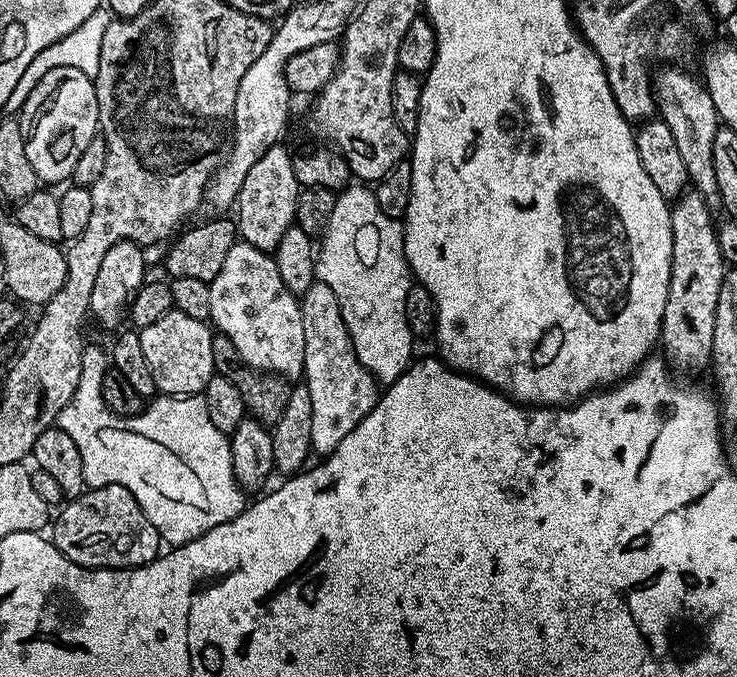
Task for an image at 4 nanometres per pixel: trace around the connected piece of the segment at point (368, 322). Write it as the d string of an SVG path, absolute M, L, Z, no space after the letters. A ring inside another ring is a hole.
M349 186L337 195L334 214L330 214L330 226L326 226L318 244L316 279L334 290L338 306L342 306L342 322L350 334L358 362L362 362L366 371L381 385L393 384L414 360L414 337L406 322L406 294L412 289L414 277L404 253L403 223L382 214L371 187Z

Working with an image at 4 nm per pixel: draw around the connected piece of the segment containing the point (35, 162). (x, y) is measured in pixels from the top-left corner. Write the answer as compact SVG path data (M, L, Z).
M60 64L33 86L32 93L24 100L18 132L24 137L26 154L40 181L56 186L52 184L63 185L71 177L78 158L82 158L82 150L86 150L98 134L98 122L94 80L74 66Z

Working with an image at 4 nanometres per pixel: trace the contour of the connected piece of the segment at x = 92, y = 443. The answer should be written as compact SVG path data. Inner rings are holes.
M85 347L78 390L58 421L58 427L74 438L74 446L82 454L85 485L126 486L168 546L190 542L244 511L246 493L234 478L229 437L210 422L203 395L160 394L140 415L116 416L103 401L103 376L109 368L110 356L105 349Z

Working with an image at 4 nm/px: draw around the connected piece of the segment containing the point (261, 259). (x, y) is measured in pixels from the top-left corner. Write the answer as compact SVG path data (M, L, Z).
M237 242L222 270L209 283L210 320L215 331L230 338L234 350L252 368L274 372L289 382L303 377L306 358L306 330L302 326L300 301L282 282L275 259L254 246Z

